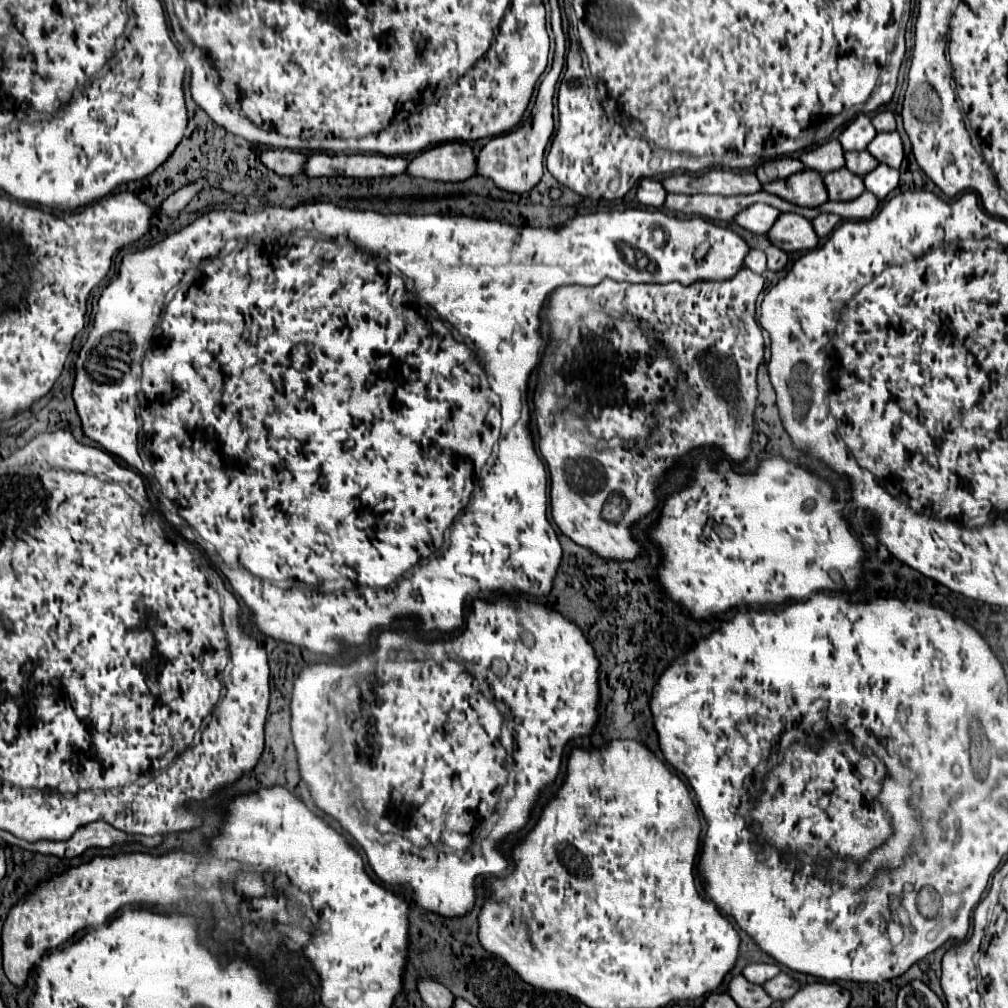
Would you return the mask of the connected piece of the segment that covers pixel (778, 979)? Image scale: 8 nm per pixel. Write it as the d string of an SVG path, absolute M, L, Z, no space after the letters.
M778 974L774 976L774 980L768 980L764 988L774 1000L790 1000L802 988L802 982L788 974Z

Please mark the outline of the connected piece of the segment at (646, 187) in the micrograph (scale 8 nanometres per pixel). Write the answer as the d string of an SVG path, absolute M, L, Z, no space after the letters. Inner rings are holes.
M642 180L638 184L638 192L636 198L644 204L644 206L652 206L652 208L664 208L666 202L666 190L660 182L656 180Z

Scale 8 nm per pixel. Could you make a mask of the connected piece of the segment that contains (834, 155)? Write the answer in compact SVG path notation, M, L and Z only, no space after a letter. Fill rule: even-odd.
M830 138L828 142L818 144L812 150L806 150L800 160L804 162L806 168L820 172L822 176L826 176L832 170L840 170L844 166L844 150L838 142L838 138Z

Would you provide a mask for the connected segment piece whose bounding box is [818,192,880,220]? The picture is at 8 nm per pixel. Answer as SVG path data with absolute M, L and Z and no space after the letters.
M864 192L860 198L856 198L852 202L826 202L822 206L818 206L818 210L820 210L820 214L834 212L842 220L866 220L876 214L878 206L880 206L880 200L874 198L872 192Z

